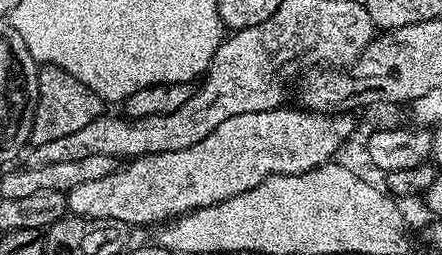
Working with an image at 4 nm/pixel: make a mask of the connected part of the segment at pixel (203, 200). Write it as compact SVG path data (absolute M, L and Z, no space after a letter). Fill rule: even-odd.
M283 106L252 114L236 114L236 118L227 118L224 122L220 122L220 126L216 126L216 130L208 134L208 138L200 138L196 146L187 146L185 150L135 156L133 160L119 166L112 174L92 182L83 182L81 186L76 186L71 192L66 193L67 209L73 215L84 218L118 220L122 224L131 226L137 224L158 226L171 218L194 212L197 208L219 204L236 194L244 194L244 190L252 190L260 186L260 182L273 176L304 174L322 164L331 163L337 157L334 155L341 150L342 143L354 132L354 116L307 112L301 107L293 107Z

